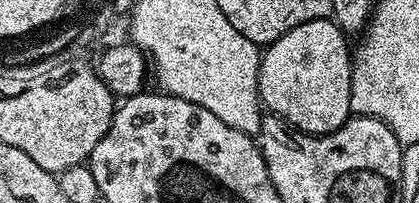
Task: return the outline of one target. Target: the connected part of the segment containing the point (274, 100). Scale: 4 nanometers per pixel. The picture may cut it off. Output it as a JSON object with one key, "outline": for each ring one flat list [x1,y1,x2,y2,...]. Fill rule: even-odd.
{"outline":[[327,18,312,19,303,25,295,25,295,29,283,33,283,37,279,37,273,43,268,44,264,48,261,57,261,67,257,71,257,93,264,110,279,116,289,126,297,128,298,131,306,131,308,135,330,135,331,132,338,131,351,115,349,102,351,101,351,73,353,72,353,65,351,62,351,47,345,44,345,39,347,39,346,32,342,31,332,18]]}

